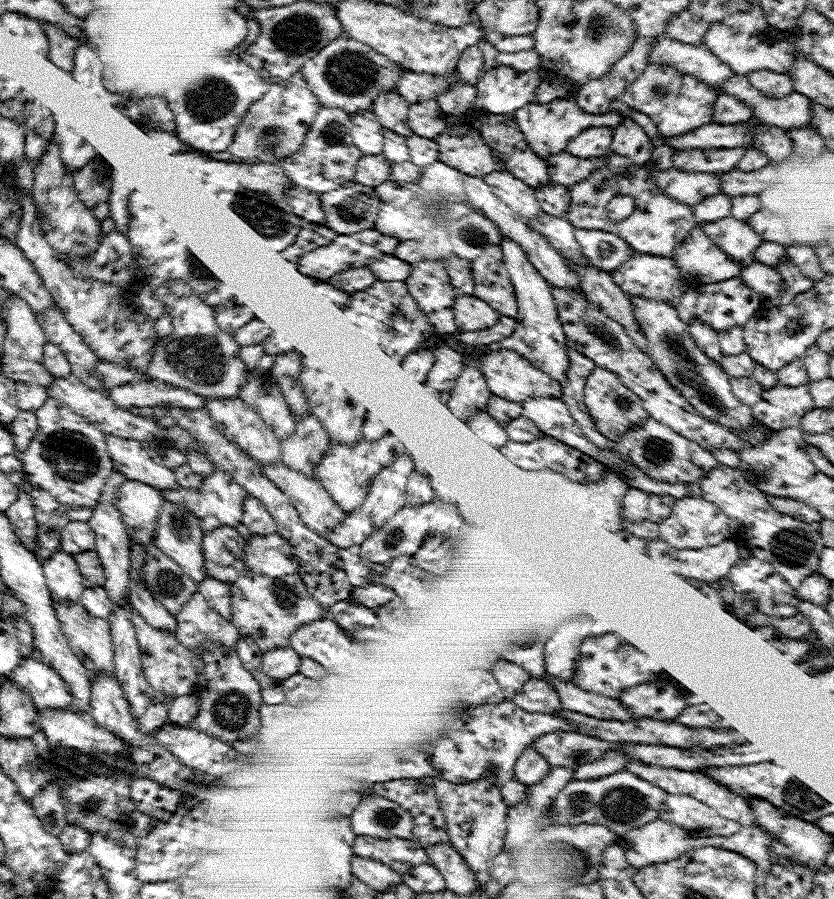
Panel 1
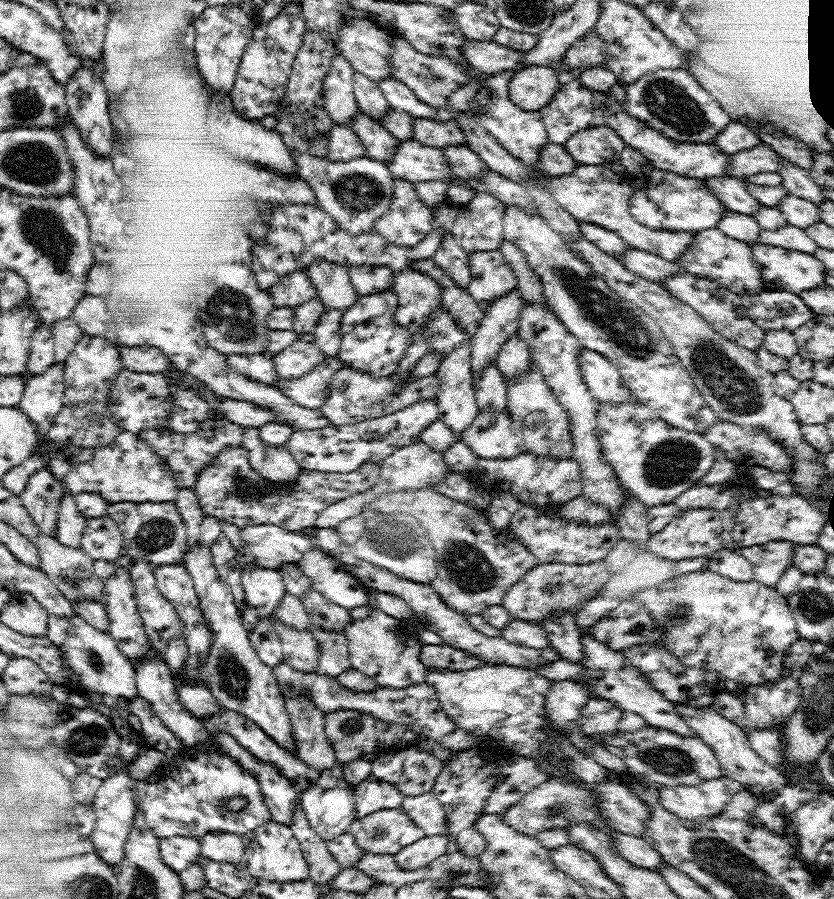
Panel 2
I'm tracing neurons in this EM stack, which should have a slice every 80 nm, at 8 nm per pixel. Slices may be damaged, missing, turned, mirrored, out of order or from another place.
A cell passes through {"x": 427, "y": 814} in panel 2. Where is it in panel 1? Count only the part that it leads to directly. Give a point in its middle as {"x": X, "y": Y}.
{"x": 458, "y": 877}

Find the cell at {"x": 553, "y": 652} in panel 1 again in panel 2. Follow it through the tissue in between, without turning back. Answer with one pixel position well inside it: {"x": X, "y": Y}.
{"x": 643, "y": 572}

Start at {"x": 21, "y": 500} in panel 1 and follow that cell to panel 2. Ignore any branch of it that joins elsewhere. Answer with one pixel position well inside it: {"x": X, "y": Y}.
{"x": 43, "y": 493}

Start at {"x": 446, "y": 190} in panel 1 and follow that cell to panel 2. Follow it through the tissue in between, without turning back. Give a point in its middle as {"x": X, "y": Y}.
{"x": 414, "y": 163}

